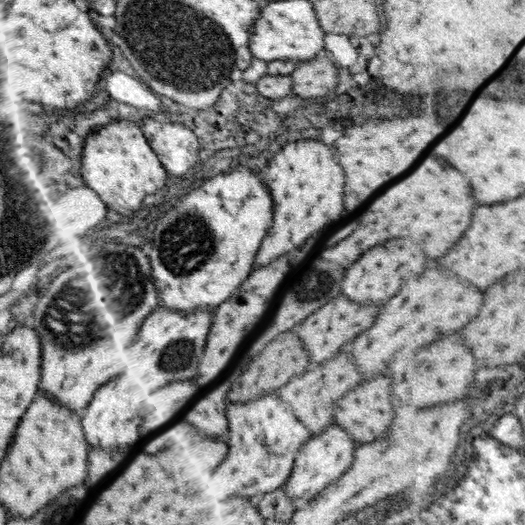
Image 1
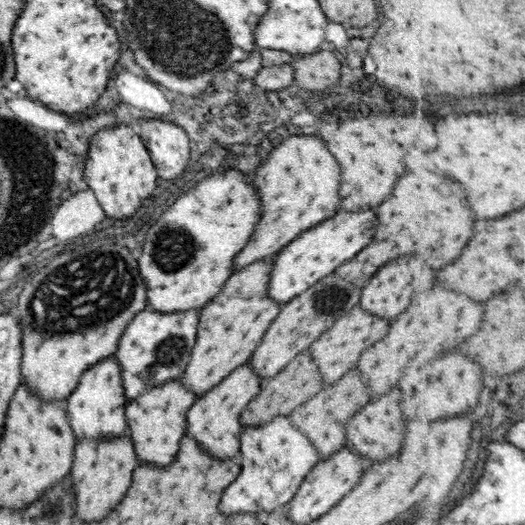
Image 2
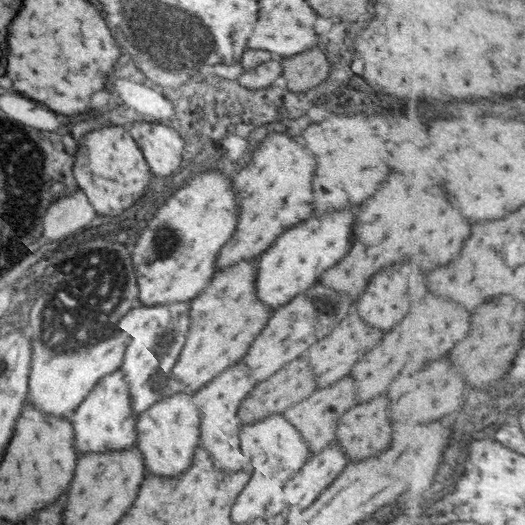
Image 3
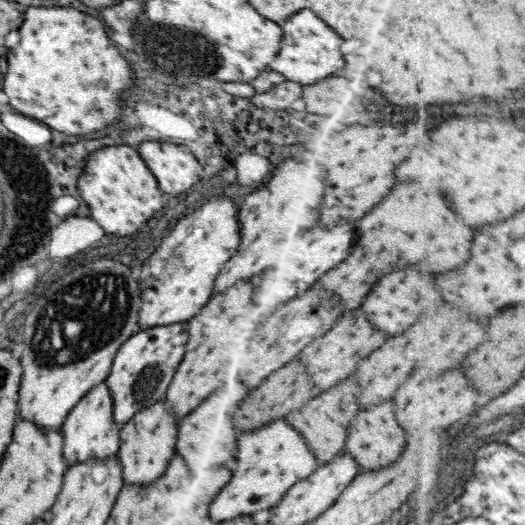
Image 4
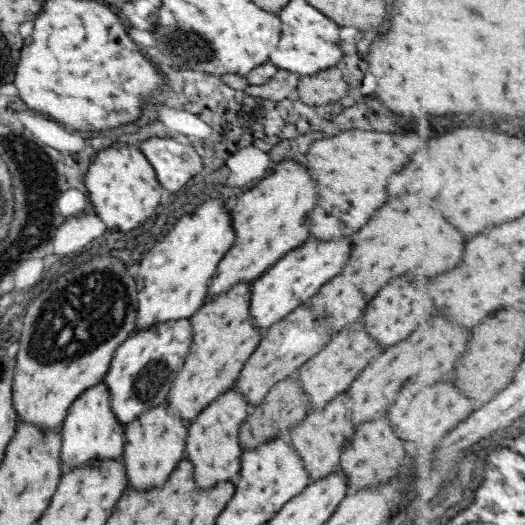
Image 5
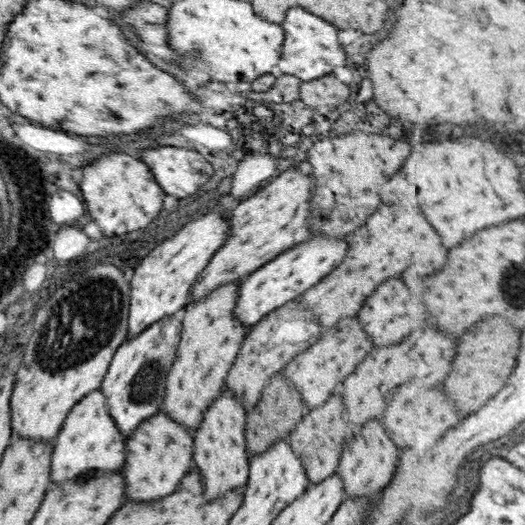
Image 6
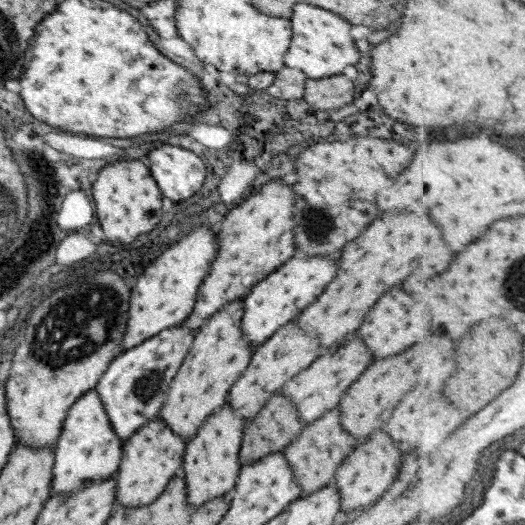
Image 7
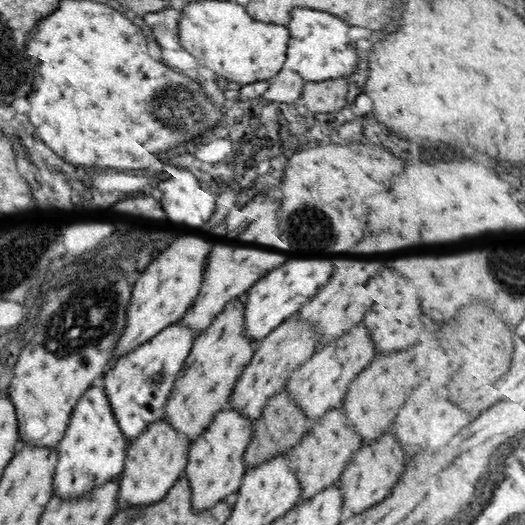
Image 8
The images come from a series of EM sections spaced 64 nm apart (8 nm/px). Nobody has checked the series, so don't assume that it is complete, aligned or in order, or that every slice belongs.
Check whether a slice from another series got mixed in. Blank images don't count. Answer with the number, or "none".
none

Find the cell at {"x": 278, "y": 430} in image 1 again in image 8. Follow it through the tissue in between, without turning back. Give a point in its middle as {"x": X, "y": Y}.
{"x": 269, "y": 491}

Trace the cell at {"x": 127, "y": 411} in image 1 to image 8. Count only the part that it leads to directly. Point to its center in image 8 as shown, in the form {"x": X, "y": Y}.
{"x": 94, "y": 449}

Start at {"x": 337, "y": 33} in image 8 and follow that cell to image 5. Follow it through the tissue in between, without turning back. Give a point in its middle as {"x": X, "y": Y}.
{"x": 310, "y": 43}

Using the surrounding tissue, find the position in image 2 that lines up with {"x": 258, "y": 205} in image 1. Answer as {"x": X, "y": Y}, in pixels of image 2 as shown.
{"x": 248, "y": 201}

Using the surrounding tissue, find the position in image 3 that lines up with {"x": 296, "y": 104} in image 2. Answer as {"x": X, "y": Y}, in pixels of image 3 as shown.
{"x": 278, "y": 99}

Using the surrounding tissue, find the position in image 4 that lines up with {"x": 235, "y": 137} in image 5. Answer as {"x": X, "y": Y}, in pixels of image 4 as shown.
{"x": 238, "y": 146}

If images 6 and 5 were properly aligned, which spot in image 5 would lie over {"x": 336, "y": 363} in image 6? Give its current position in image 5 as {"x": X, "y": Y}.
{"x": 340, "y": 373}

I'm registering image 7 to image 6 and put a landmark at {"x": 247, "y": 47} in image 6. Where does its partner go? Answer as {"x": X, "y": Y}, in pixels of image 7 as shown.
{"x": 244, "y": 38}

